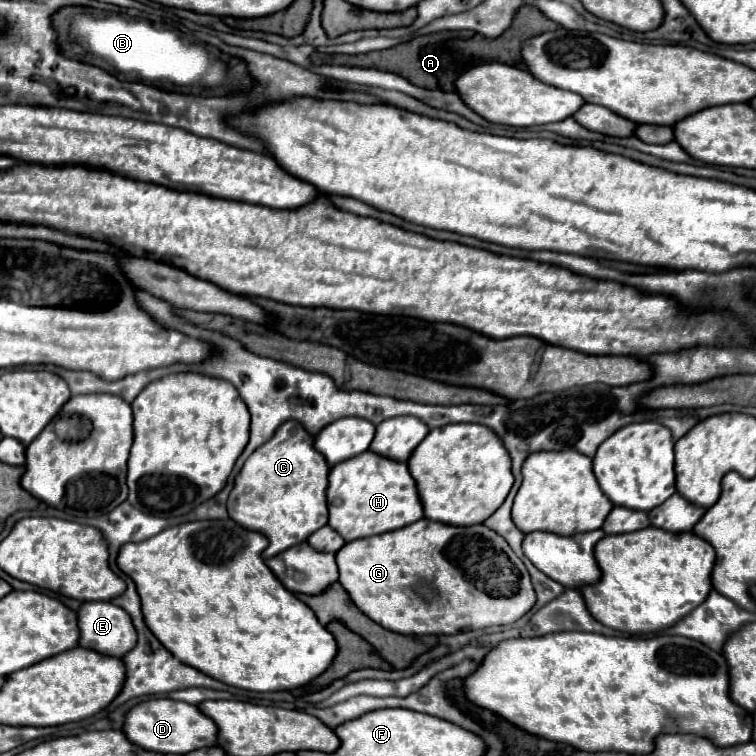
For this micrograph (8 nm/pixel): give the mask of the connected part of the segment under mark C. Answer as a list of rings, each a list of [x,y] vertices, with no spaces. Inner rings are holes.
[[[285,421],[269,439],[257,447],[257,451],[245,461],[243,469],[235,477],[235,487],[227,499],[227,513],[235,523],[241,523],[245,529],[253,529],[263,533],[269,539],[269,547],[263,551],[263,557],[269,559],[301,541],[305,541],[313,531],[327,525],[327,503],[325,503],[325,489],[327,489],[327,473],[329,465],[321,453],[313,447],[313,437],[301,427],[297,421]]]

